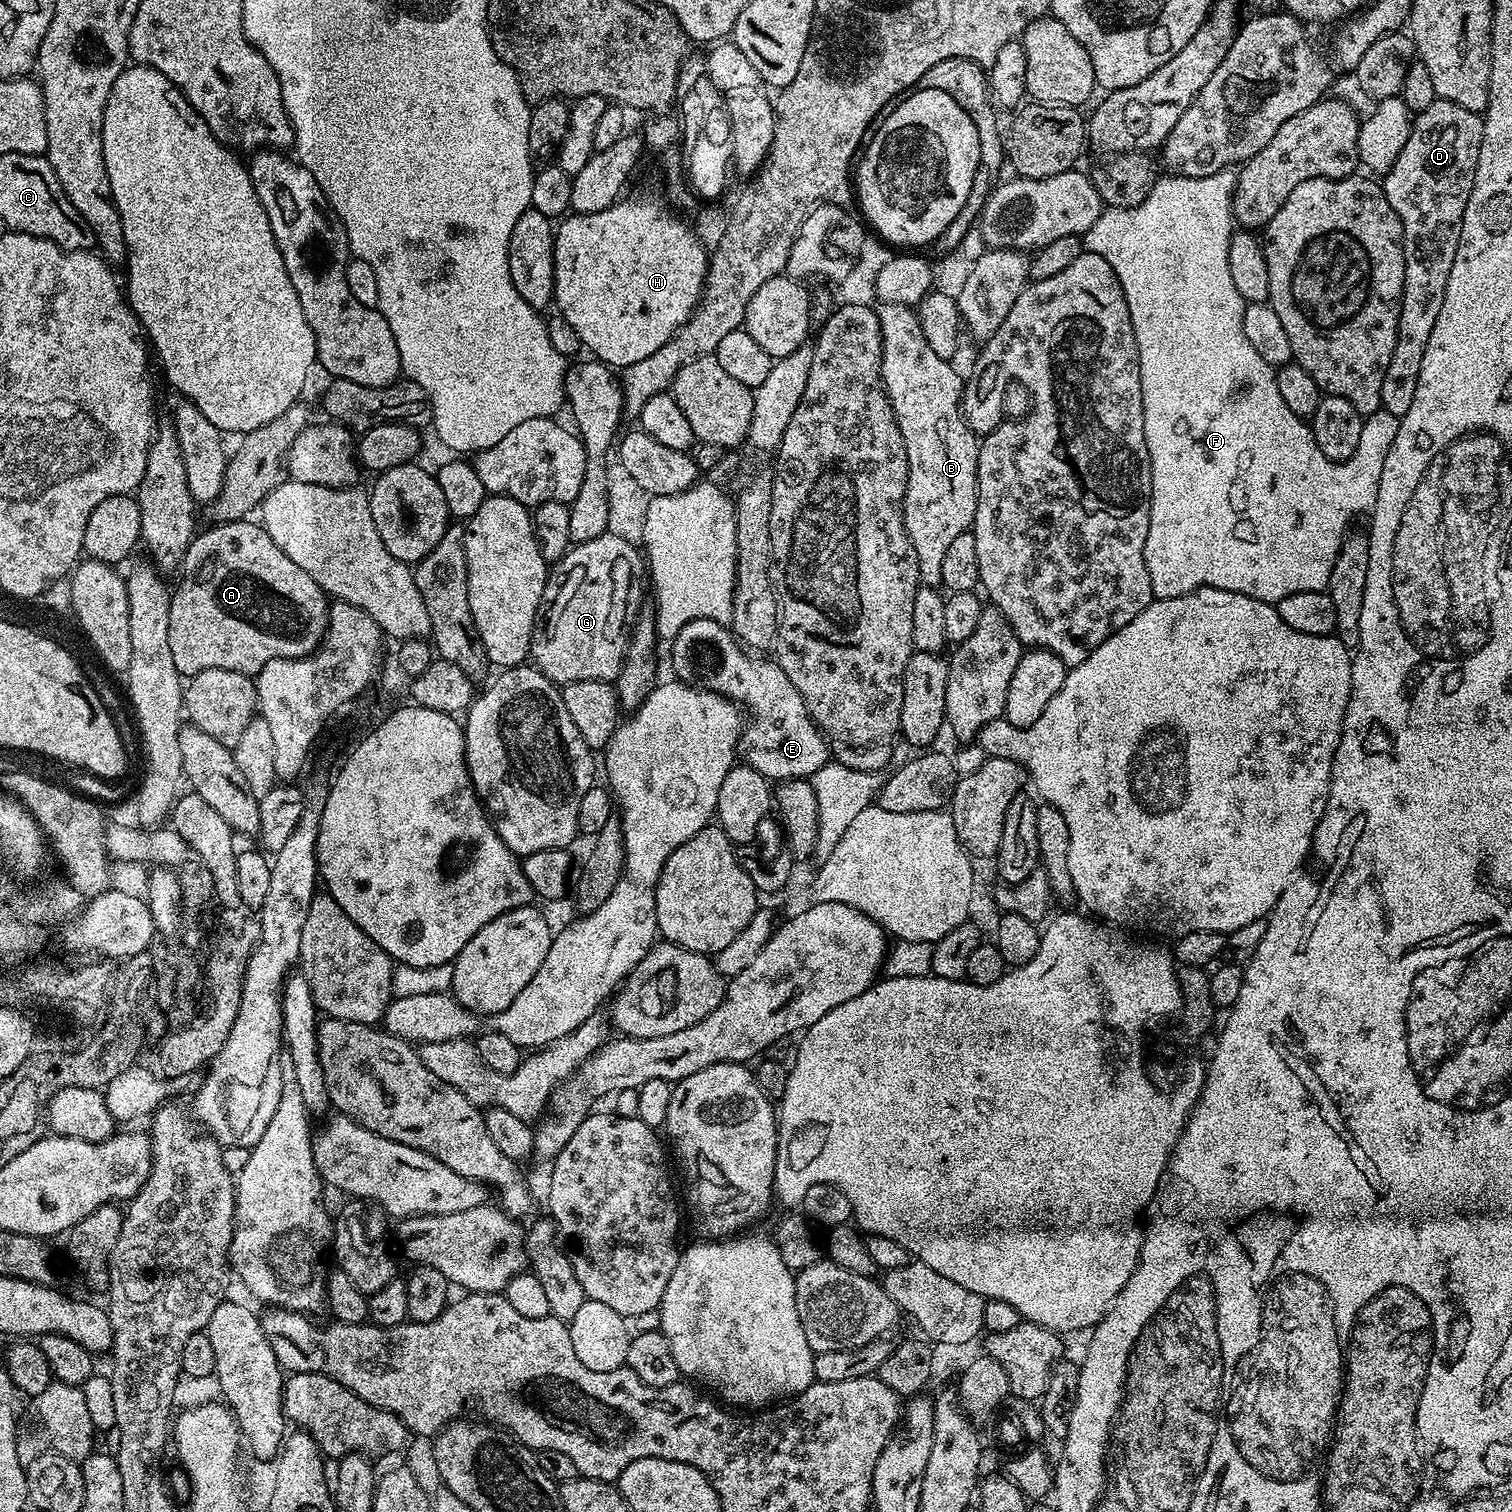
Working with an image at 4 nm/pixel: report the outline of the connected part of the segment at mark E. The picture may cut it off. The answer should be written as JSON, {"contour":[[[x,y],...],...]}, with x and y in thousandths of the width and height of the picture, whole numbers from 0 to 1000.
{"contour":[[[472,410],[454,411],[454,414],[451,414],[451,417],[448,417],[448,419],[443,424],[443,429],[444,429],[444,442],[447,444],[448,450],[466,455],[468,458],[474,458],[476,460],[479,460],[487,466],[491,467],[493,471],[495,468],[494,473],[496,476],[493,478],[489,485],[488,500],[491,505],[501,509],[501,512],[504,512],[509,517],[531,516],[536,515],[544,506],[548,505],[549,493],[533,470],[533,464],[530,464],[530,459],[525,456],[525,451],[520,448],[520,446],[513,436],[502,437],[500,435],[502,433],[493,429],[485,421],[483,415]]]}

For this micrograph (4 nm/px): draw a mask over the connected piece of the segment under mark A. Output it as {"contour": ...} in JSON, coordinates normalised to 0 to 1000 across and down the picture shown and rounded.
{"contour":[[[162,343],[141,346],[140,347],[141,349],[138,349],[136,352],[134,350],[128,354],[127,360],[124,362],[124,366],[122,367],[120,371],[122,382],[120,382],[119,387],[115,389],[112,398],[112,433],[115,433],[115,440],[119,444],[120,448],[126,448],[134,443],[142,443],[142,442],[155,443],[169,448],[169,445],[173,443],[173,440],[176,440],[176,438],[181,438],[181,435],[196,437],[200,434],[206,434],[212,428],[214,419],[217,417],[218,395],[210,388],[210,385],[208,385],[208,382],[205,382],[205,380],[202,380],[202,377],[200,377],[197,372],[192,370],[187,364],[187,361],[181,358],[181,356],[179,356],[175,349],[171,346],[166,347],[165,345],[166,343]]]}

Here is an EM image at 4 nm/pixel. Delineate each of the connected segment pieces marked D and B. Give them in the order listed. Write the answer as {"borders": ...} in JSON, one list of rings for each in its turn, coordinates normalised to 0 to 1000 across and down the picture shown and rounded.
{"borders":[[[[950,65],[943,73],[936,75],[934,85],[927,101],[914,116],[917,134],[922,136],[922,142],[927,147],[929,155],[929,194],[926,198],[925,210],[925,226],[922,226],[922,234],[917,248],[914,250],[914,266],[913,269],[919,274],[927,276],[935,266],[935,258],[938,258],[938,247],[940,247],[940,234],[943,234],[943,226],[948,219],[951,205],[954,205],[954,197],[956,194],[956,187],[959,187],[959,176],[962,176],[962,168],[964,168],[964,160],[967,155],[967,144],[972,126],[975,123],[975,115],[978,110],[978,102],[980,97],[981,81],[978,74],[967,73],[962,67]]],[[[583,200],[581,204],[582,210],[582,218],[583,218],[583,239],[582,240],[582,247],[586,261],[589,263],[589,269],[591,271],[591,276],[594,279],[594,284],[597,284],[597,292],[599,295],[599,303],[601,304],[601,318],[599,319],[599,327],[598,327],[598,347],[599,353],[602,353],[602,358],[604,361],[604,366],[607,366],[607,377],[609,384],[614,388],[622,386],[623,382],[623,372],[626,370],[626,364],[631,359],[631,356],[634,353],[641,351],[643,349],[643,343],[646,339],[646,306],[647,306],[647,289],[640,284],[640,280],[638,278],[638,274],[635,273],[635,264],[638,260],[637,248],[630,244],[630,241],[628,239],[620,237],[618,231],[615,231],[615,226],[612,226],[612,221],[610,221],[608,211],[606,210],[606,204],[600,201],[586,201]]]]}

